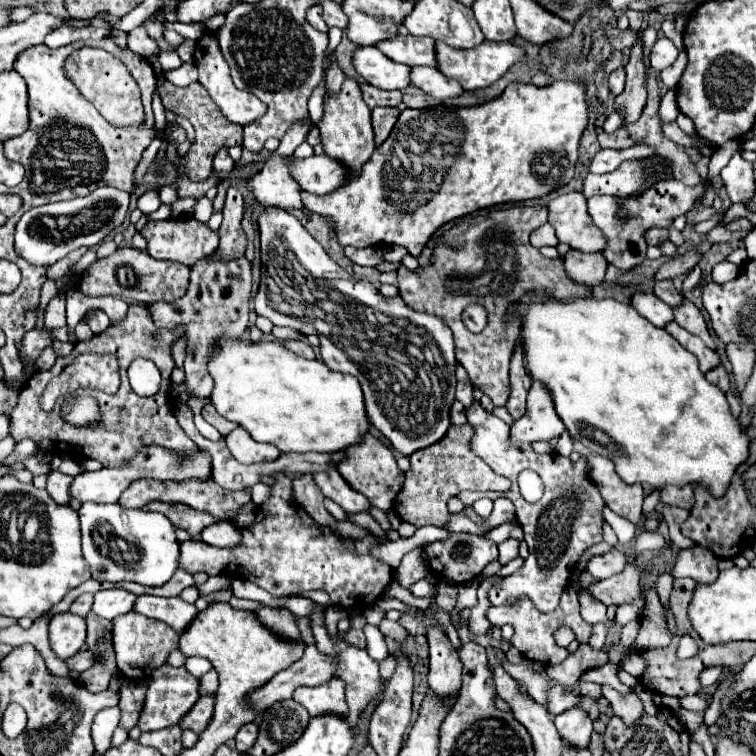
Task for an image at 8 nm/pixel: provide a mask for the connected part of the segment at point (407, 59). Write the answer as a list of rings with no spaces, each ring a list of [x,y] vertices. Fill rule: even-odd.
[[[395,35],[393,39],[383,39],[377,49],[397,63],[429,65],[435,67],[435,39],[415,37],[415,35]]]

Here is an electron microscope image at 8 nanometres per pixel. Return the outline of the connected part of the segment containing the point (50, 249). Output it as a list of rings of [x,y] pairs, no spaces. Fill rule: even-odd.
[[[99,187],[87,197],[77,197],[73,201],[61,203],[47,203],[41,207],[33,207],[31,211],[23,213],[17,223],[15,235],[15,251],[35,267],[47,267],[55,261],[63,259],[77,247],[95,247],[99,245],[115,227],[119,227],[127,215],[131,193],[113,189],[113,187]]]

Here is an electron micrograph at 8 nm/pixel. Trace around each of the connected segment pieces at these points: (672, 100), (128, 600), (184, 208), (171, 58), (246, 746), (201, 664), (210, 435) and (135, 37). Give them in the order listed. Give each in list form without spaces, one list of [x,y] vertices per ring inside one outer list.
[[[669,89],[665,93],[665,97],[661,99],[661,107],[659,107],[659,117],[663,123],[673,123],[675,117],[679,115],[679,107],[677,107],[677,93],[675,89]]]
[[[101,589],[95,593],[93,613],[111,621],[119,615],[129,613],[133,609],[133,601],[135,601],[135,595],[125,589]]]
[[[185,198],[178,199],[172,206],[172,219],[177,219],[177,217],[185,217],[185,216],[193,216],[195,199],[193,198]]]
[[[167,51],[160,53],[158,60],[163,71],[175,69],[177,67],[180,67],[182,64],[182,61],[176,51]]]
[[[247,723],[239,729],[239,733],[235,735],[235,743],[237,743],[237,751],[239,753],[247,753],[253,743],[257,739],[257,723]]]
[[[189,657],[185,663],[185,669],[191,671],[191,675],[197,675],[197,679],[201,679],[211,669],[211,663],[205,657]]]
[[[201,414],[194,415],[194,423],[197,427],[198,431],[203,435],[205,438],[218,442],[222,439],[220,433],[209,423],[207,423]]]
[[[137,27],[129,33],[129,49],[139,53],[139,55],[153,55],[157,51],[157,43],[153,43],[153,39],[149,37],[149,33],[143,27]]]

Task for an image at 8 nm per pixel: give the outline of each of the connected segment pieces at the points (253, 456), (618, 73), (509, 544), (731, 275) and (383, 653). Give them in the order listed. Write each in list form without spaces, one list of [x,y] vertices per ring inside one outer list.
[[[237,427],[225,437],[225,443],[231,451],[231,455],[239,463],[259,463],[259,461],[271,461],[279,457],[277,447],[269,443],[257,443],[243,427]]]
[[[619,67],[619,69],[615,69],[615,71],[611,73],[611,77],[609,77],[609,89],[611,89],[611,93],[619,95],[619,93],[623,91],[623,87],[625,87],[625,69]]]
[[[507,539],[499,545],[499,563],[507,565],[519,555],[519,539]]]
[[[721,261],[721,263],[717,263],[717,265],[713,267],[711,279],[717,281],[717,283],[725,283],[725,281],[735,279],[737,273],[739,273],[739,267],[737,267],[737,265],[733,265],[733,263],[729,263],[729,261]]]
[[[373,625],[365,627],[365,636],[367,638],[367,652],[369,655],[376,661],[383,661],[389,655],[385,637]]]

